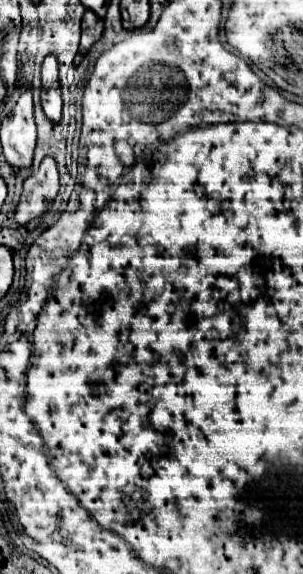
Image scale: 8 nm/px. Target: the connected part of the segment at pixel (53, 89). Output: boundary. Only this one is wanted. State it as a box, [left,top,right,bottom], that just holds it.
[41,56,63,122]

